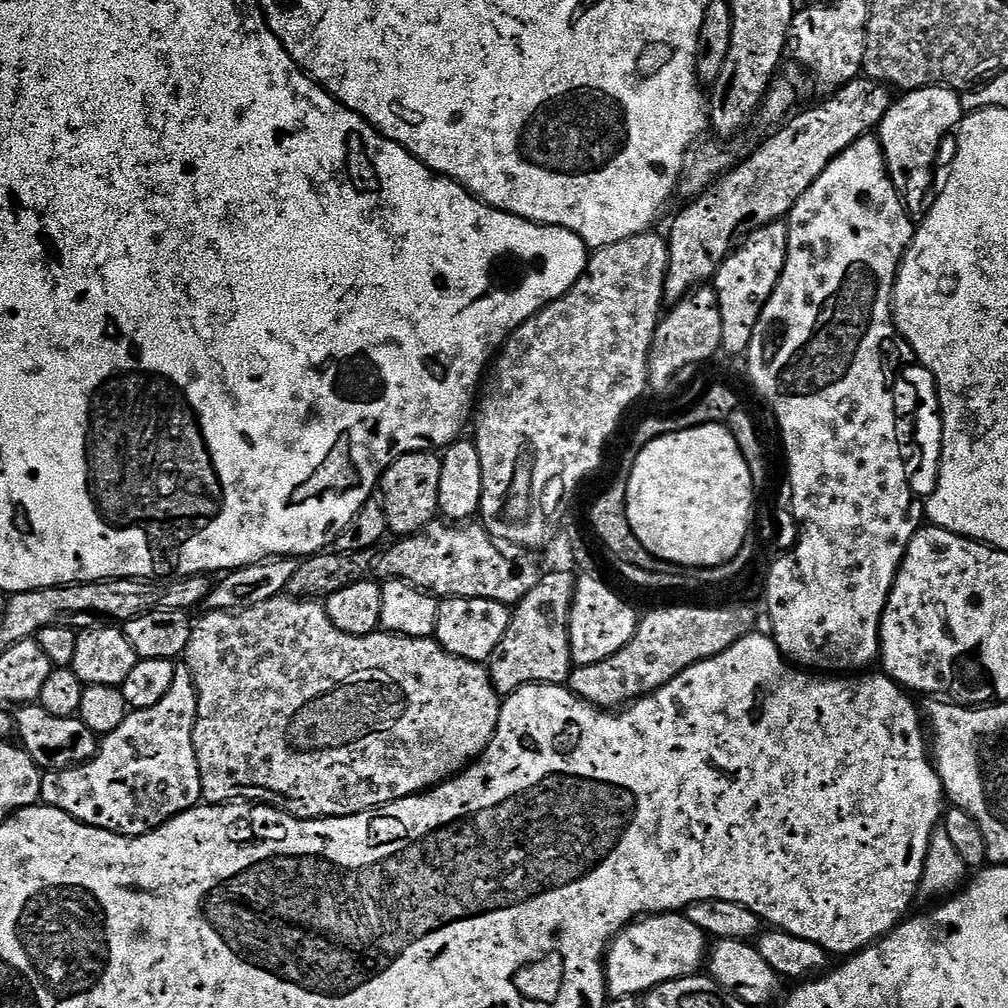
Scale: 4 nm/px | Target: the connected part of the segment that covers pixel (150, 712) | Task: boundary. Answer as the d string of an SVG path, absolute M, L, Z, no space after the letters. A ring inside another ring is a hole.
M176 664L174 682L158 706L129 711L127 718L109 736L99 741L96 756L77 768L44 772L40 778L40 800L86 826L110 830L119 836L144 836L170 818L201 803L200 771L192 735L198 714L198 694L187 664Z

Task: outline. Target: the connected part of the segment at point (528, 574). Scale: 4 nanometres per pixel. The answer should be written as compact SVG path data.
M437 518L431 520L422 531L397 539L378 558L378 572L384 580L405 580L423 592L430 592L437 598L453 600L477 600L486 598L499 604L515 606L519 604L540 580L542 568L531 564L528 560L511 560L503 552L501 545L488 533L488 529L480 522L445 522Z

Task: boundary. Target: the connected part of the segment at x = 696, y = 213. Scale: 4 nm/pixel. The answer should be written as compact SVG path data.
M867 78L851 80L849 84L837 88L824 98L821 104L816 104L805 112L797 111L787 123L773 131L777 132L769 140L764 140L757 146L753 156L746 157L741 164L739 161L715 184L711 184L702 195L685 203L683 205L685 208L673 218L672 229L666 232L668 273L664 283L665 301L675 302L688 295L692 289L707 285L723 266L727 256L732 255L734 245L737 243L736 232L745 237L762 226L783 221L791 212L792 205L798 202L798 198L802 198L802 194L806 194L806 190L810 190L810 186L814 186L818 174L822 174L822 170L826 170L826 166L834 162L834 158L838 158L842 150L846 150L873 130L879 129L886 110L890 110L894 102L894 96L891 94L893 95L889 85L880 84L877 80Z

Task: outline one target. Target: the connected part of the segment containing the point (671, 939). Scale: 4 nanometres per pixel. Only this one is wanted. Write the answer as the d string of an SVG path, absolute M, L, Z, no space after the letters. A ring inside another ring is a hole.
M657 912L634 920L612 940L604 957L604 981L608 984L609 997L635 996L640 998L651 992L653 988L657 988L662 982L695 976L705 967L709 951L709 937L705 936L698 926L694 926L694 922L690 922L687 914Z

